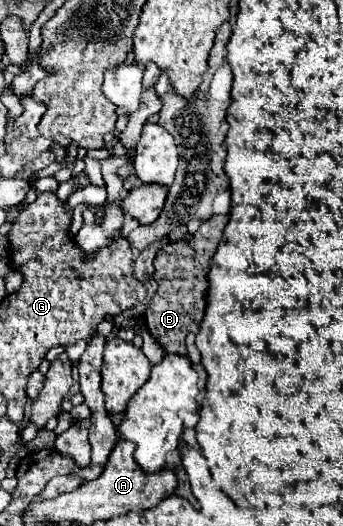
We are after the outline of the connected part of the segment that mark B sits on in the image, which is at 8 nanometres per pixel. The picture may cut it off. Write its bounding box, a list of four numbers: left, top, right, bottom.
[144,214,228,354]

